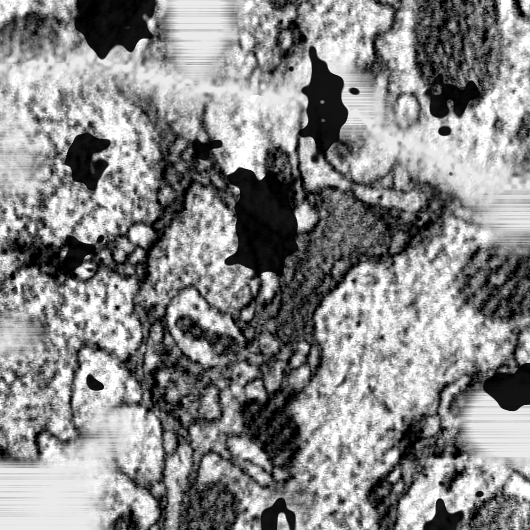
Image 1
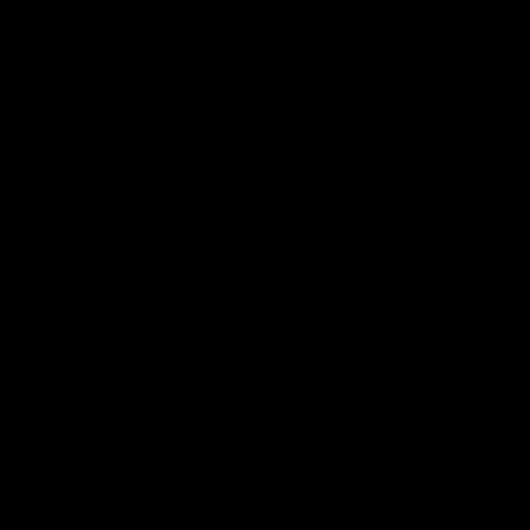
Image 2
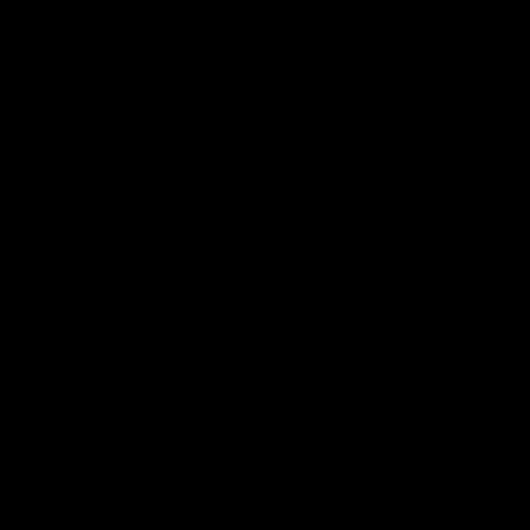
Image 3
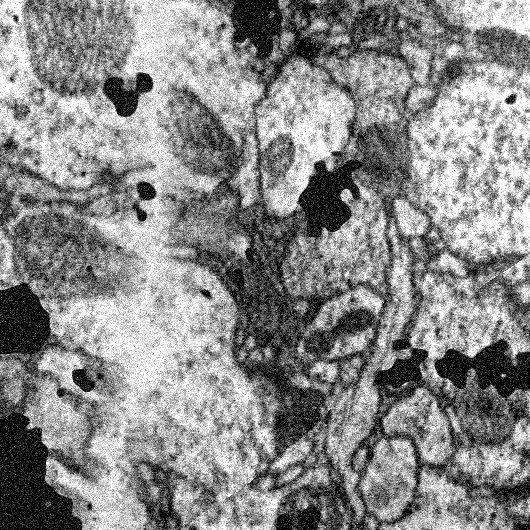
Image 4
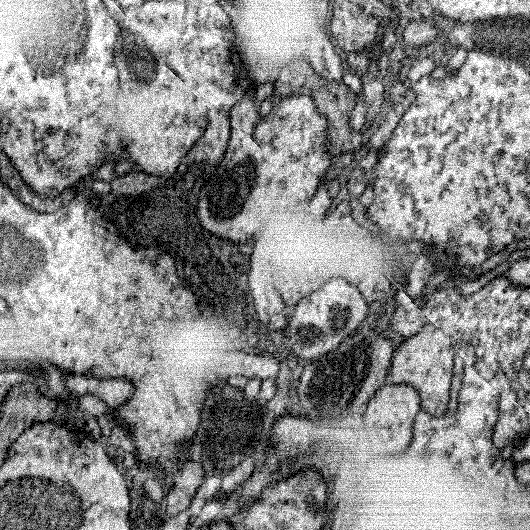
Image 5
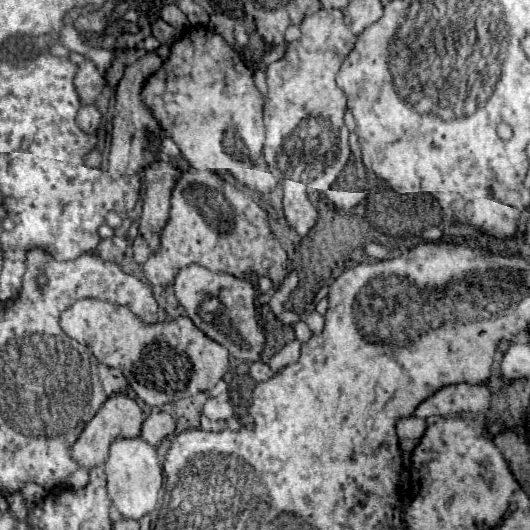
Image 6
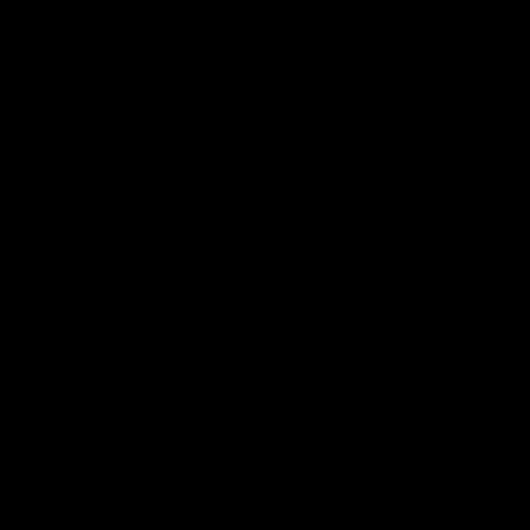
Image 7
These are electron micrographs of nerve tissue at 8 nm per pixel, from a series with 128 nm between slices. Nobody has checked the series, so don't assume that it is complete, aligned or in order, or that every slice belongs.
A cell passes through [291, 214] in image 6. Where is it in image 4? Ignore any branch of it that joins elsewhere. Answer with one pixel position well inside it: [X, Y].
[245, 181]

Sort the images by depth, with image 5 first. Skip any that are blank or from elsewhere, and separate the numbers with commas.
5, 1, 4, 6

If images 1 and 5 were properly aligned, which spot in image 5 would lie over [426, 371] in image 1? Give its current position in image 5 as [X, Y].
[101, 359]

